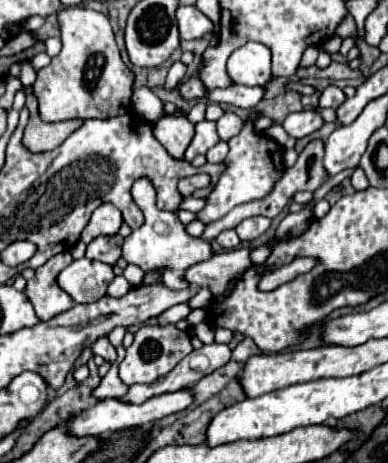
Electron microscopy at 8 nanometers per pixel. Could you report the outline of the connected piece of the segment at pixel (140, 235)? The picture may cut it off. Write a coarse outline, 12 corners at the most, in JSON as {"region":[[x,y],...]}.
{"region":[[147,177],[133,183],[145,223],[125,237],[123,259],[187,289],[185,269],[213,257],[175,213],[157,209]]}

